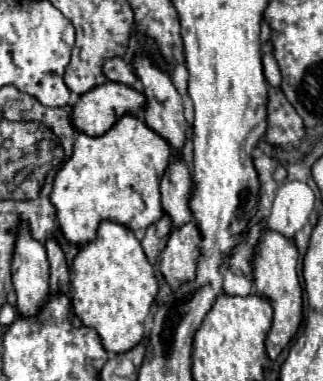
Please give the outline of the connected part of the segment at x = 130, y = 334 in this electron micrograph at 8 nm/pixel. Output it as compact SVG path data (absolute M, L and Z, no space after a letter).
M114 220L100 224L94 240L84 244L74 256L70 270L72 310L84 326L100 334L106 352L122 354L144 338L144 324L158 294L158 280L134 232Z

